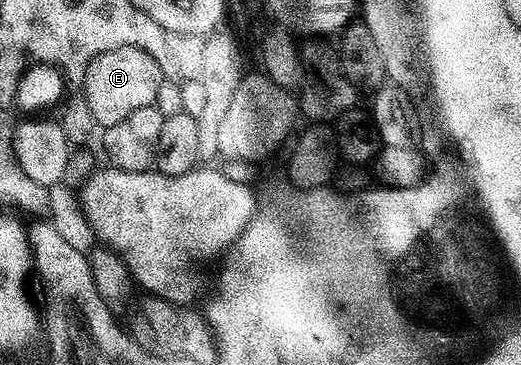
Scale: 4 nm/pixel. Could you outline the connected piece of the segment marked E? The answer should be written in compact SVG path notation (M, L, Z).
M136 47L109 49L109 53L101 53L89 61L87 72L81 84L81 94L89 101L89 110L93 117L104 127L117 125L129 113L136 109L145 109L154 104L157 97L157 85L163 80L161 69L149 53Z

